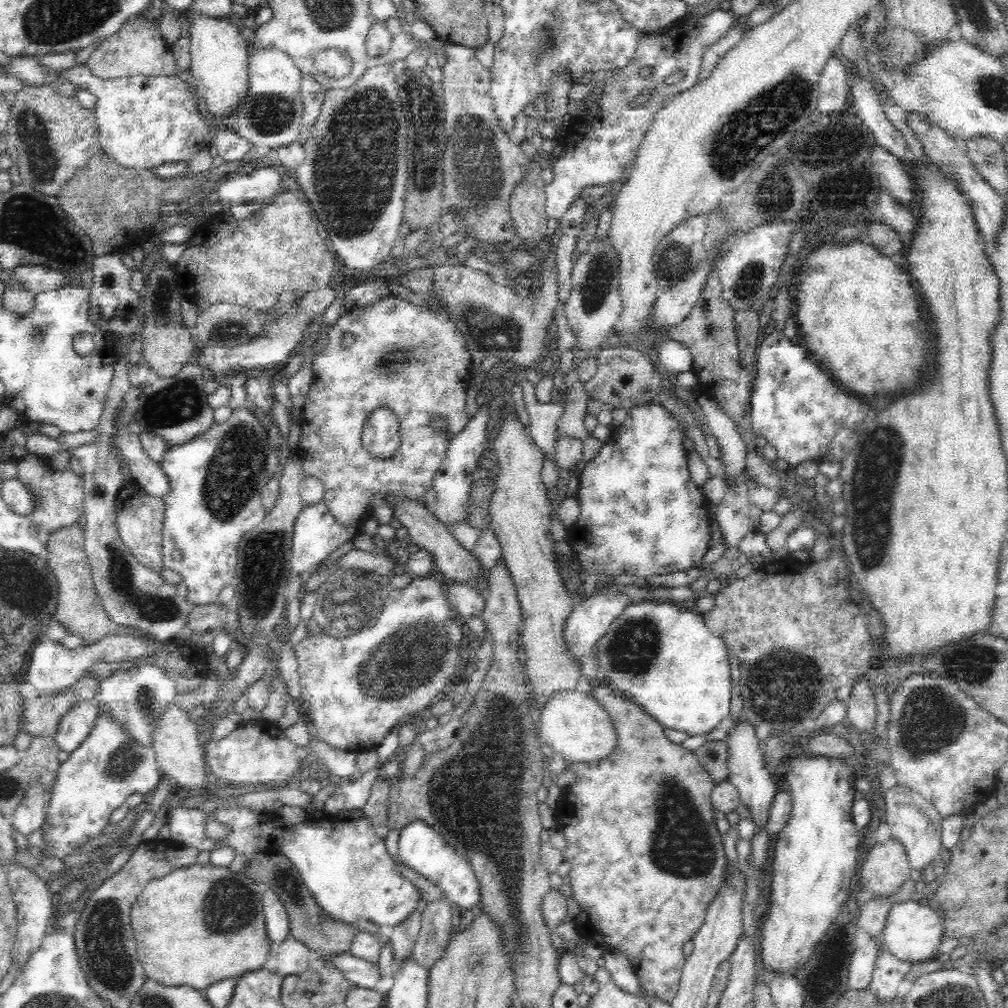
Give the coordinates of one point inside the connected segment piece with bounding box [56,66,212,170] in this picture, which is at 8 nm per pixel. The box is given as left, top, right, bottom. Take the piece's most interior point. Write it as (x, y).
(143, 123)

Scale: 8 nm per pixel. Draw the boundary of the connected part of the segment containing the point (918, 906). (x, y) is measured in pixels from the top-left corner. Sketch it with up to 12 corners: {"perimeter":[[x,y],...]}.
{"perimeter":[[896,904],[882,932],[896,960],[936,960],[942,912]]}

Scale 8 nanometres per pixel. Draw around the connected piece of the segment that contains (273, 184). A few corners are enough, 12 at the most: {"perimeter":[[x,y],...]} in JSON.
{"perimeter":[[264,166],[216,186],[228,212],[282,192],[282,176]]}

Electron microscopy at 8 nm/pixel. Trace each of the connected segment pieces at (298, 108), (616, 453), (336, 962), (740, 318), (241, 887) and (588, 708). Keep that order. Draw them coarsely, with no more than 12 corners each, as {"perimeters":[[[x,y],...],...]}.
{"perimeters":[[[280,50],[250,52],[250,92],[218,118],[252,148],[296,142],[302,74]],[[638,406],[580,474],[584,574],[698,568],[684,426]],[[334,954],[332,966],[354,988],[376,990],[380,966],[346,954]],[[754,310],[734,314],[740,364],[756,362],[760,318]],[[194,864],[132,904],[146,978],[264,970],[260,882]],[[562,690],[540,740],[566,764],[604,760],[616,728],[594,696]]]}

